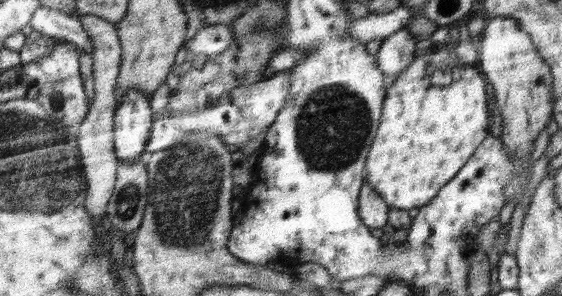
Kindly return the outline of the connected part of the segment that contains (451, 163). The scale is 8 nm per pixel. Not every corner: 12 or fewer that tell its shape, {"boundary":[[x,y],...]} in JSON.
{"boundary":[[480,69],[387,85],[365,180],[428,204],[490,135]]}

